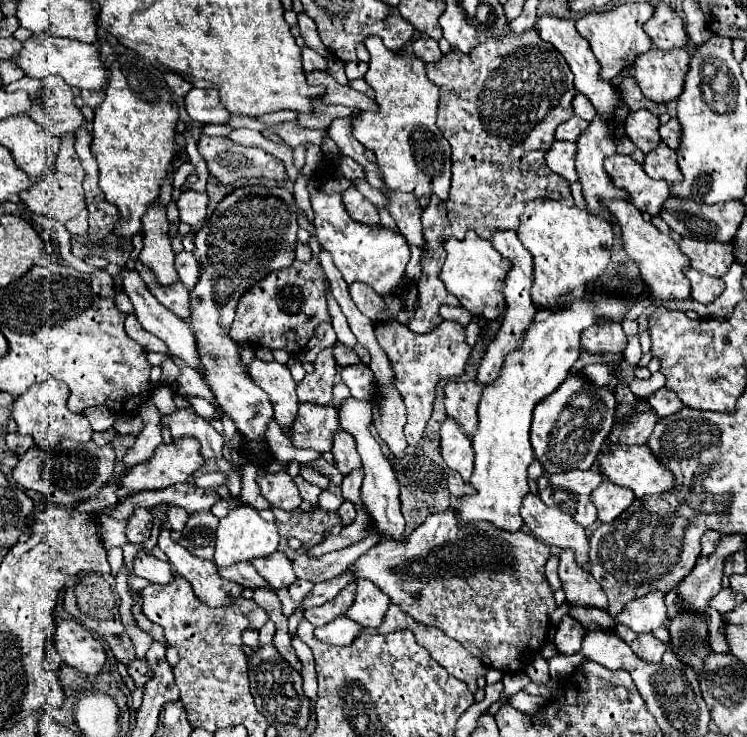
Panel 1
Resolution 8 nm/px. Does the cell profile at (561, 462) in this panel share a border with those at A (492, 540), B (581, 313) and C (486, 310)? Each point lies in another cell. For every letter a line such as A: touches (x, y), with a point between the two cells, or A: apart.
A: apart
B: touches (532, 414)
C: apart

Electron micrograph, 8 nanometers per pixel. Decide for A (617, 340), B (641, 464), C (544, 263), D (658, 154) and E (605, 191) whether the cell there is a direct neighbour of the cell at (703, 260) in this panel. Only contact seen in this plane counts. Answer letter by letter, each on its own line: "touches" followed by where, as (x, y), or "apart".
A: apart
B: apart
C: apart
D: apart
E: apart

